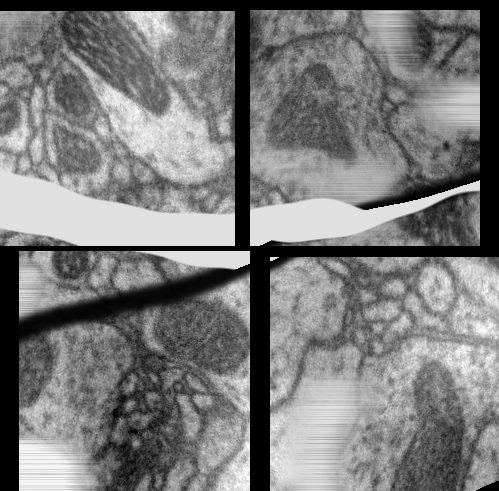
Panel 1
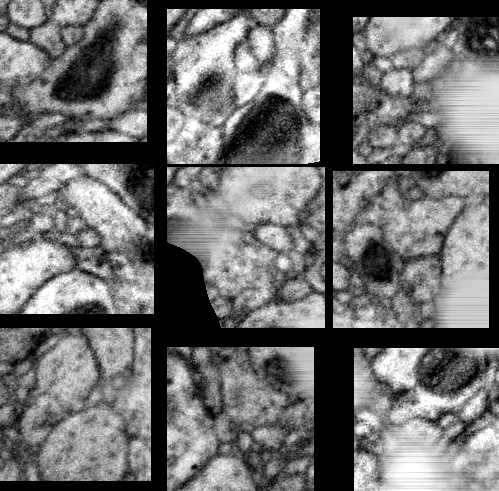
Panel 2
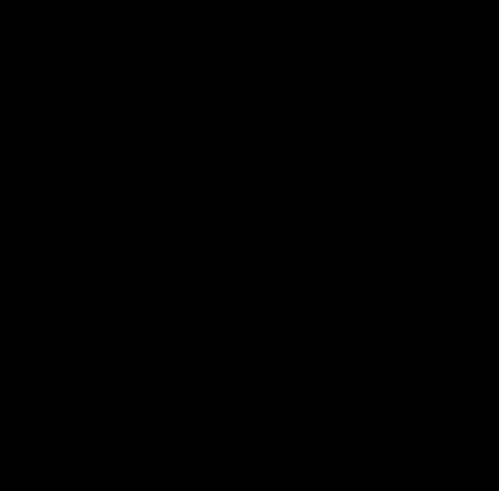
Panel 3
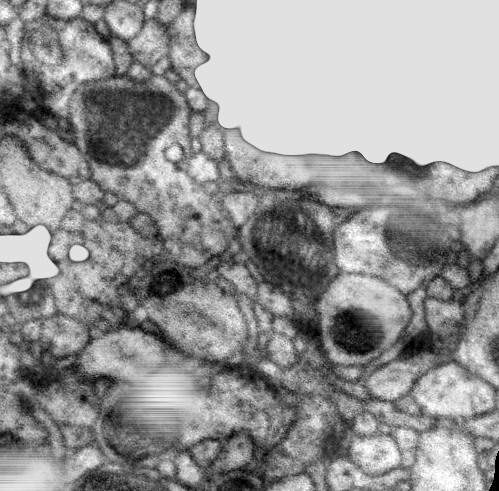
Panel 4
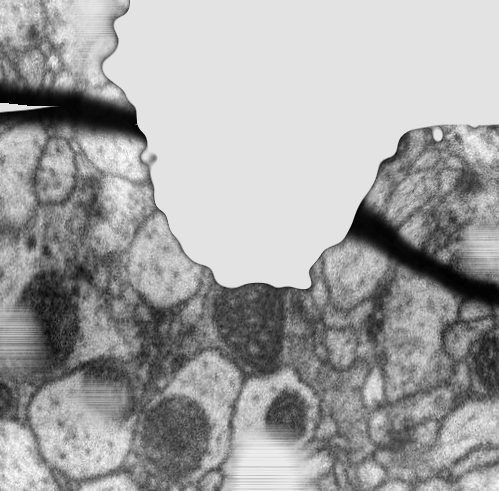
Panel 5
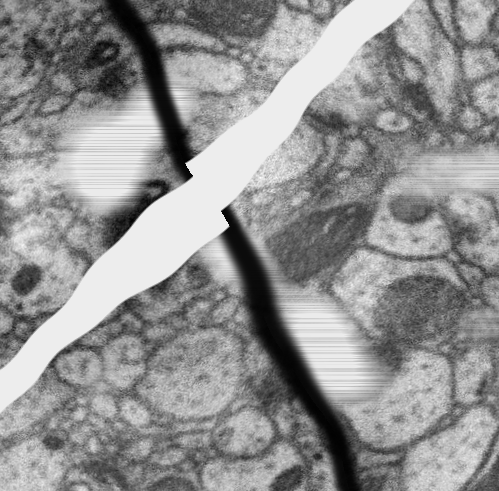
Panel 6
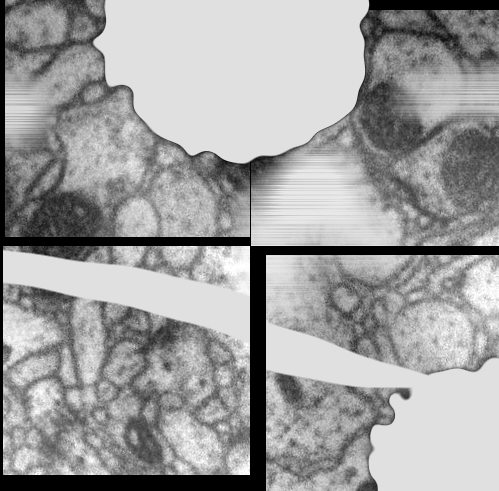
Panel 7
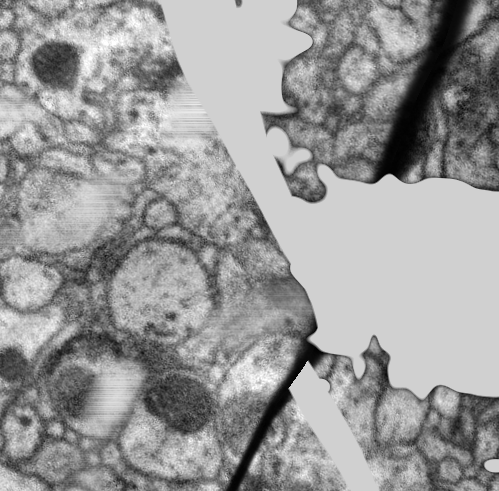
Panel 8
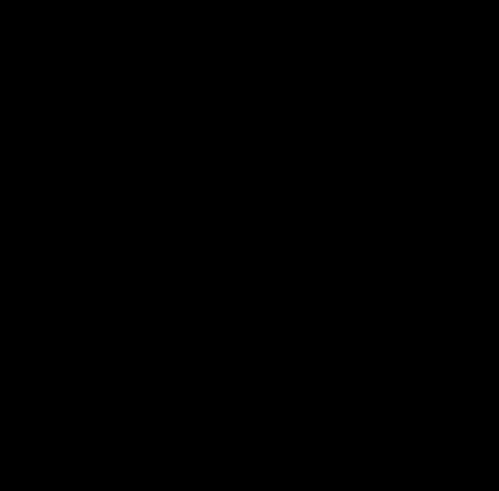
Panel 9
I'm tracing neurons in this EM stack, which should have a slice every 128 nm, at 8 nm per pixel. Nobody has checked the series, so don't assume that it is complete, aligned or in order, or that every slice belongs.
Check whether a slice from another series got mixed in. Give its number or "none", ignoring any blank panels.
1

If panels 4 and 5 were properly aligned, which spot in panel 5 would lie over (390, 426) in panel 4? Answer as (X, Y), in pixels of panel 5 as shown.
(356, 490)

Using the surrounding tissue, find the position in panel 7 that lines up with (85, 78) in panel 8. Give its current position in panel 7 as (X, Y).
(346, 477)

